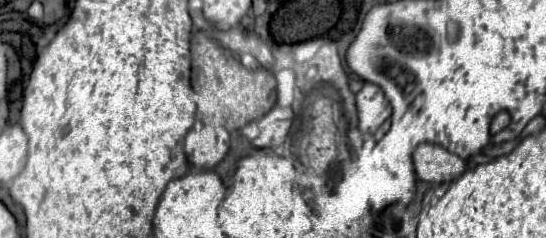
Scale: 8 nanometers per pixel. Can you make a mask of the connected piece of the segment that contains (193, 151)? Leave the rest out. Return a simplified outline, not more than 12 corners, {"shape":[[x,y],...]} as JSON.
{"shape":[[224,126],[186,134],[186,158],[212,170],[228,152]]}

